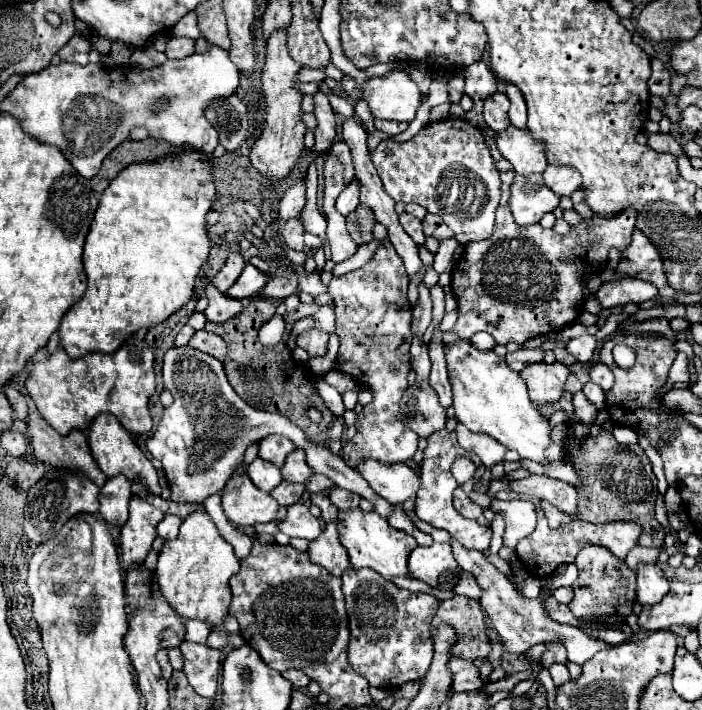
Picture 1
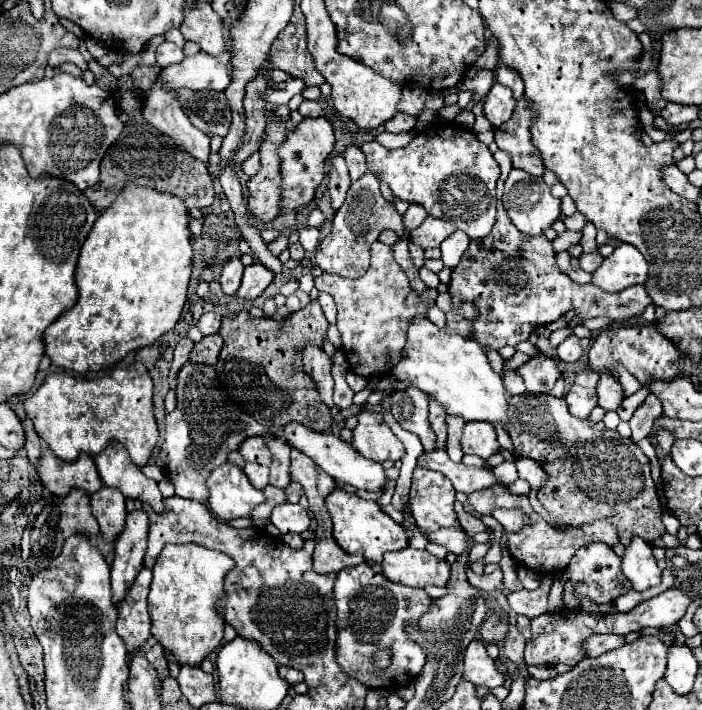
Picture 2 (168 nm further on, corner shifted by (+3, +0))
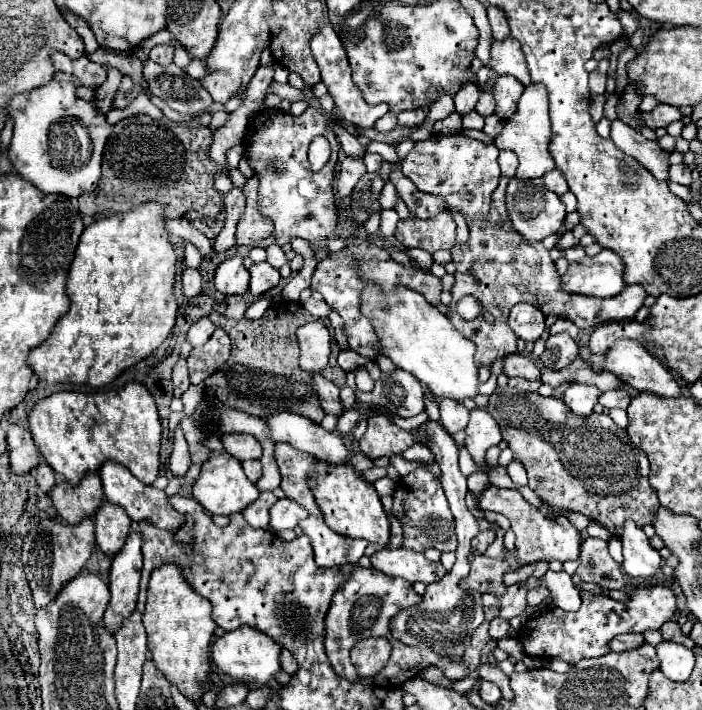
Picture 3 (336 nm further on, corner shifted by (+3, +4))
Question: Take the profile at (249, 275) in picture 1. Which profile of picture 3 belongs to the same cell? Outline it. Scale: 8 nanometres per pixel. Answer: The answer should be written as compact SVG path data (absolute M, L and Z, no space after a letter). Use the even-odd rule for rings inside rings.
M261 262L261 264L253 264L249 268L251 272L251 284L249 284L249 292L253 296L261 296L265 294L267 290L271 290L273 286L279 284L281 276L279 276L279 270L275 270L269 262Z

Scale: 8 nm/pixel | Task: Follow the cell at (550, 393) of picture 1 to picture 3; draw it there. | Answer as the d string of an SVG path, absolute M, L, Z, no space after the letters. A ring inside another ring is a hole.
M509 354L503 360L503 374L513 378L525 378L525 380L541 380L539 370L535 368L535 362L531 356L523 356L523 354Z

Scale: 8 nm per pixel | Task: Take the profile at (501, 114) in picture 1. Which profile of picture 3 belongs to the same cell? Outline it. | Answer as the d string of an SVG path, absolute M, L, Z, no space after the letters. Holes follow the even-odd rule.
M499 76L495 86L493 86L493 96L497 100L497 116L507 120L513 110L517 108L517 98L521 98L525 86L521 82L517 82L517 78L511 76Z

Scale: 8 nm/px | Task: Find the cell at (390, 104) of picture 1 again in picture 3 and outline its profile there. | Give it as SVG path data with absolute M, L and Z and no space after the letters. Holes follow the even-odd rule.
M323 22L321 26L321 32L317 36L311 38L311 52L321 68L321 78L323 78L323 84L327 86L329 94L333 96L335 100L335 106L341 114L343 120L359 126L359 128L371 128L381 116L385 116L389 112L389 106L387 104L377 104L377 106L369 106L365 100L363 100L363 94L361 90L353 84L351 80L351 68L349 68L349 62L347 62L347 54L343 50L343 44L339 42L339 36L335 34L333 26L329 22Z

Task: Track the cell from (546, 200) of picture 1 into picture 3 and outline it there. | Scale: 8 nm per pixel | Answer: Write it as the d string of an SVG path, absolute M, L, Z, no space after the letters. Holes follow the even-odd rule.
M513 178L507 186L507 212L513 222L513 228L519 230L529 242L541 242L547 236L557 234L567 214L565 204L559 200L557 194L543 186L541 178L527 182L517 182L517 178Z

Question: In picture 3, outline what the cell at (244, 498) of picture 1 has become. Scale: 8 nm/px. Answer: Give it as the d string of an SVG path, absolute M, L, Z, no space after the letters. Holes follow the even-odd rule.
M211 452L211 458L201 464L201 474L197 482L193 484L193 498L209 512L209 514L221 514L231 516L235 512L241 512L245 506L249 506L253 500L259 498L259 490L253 482L245 476L241 462L227 452Z

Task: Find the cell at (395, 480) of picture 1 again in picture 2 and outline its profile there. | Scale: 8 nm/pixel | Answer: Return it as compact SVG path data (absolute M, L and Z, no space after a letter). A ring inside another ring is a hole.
M291 422L285 426L285 440L289 442L289 446L301 450L303 454L307 454L309 458L313 458L329 476L333 476L337 482L345 482L351 484L355 488L363 488L369 492L381 492L383 488L387 488L389 478L385 476L385 468L379 462L373 462L369 458L363 458L361 454L357 454L357 450L343 442L339 436L335 434L321 434L321 432L313 432L307 426L301 426L297 422Z

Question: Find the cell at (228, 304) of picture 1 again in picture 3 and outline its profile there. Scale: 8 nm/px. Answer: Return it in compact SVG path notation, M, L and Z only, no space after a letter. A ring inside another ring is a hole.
M203 316L199 322L195 322L193 326L191 326L191 330L187 332L187 342L191 344L191 346L201 346L201 344L205 344L207 340L209 340L209 336L213 334L213 330L215 330L215 326L213 326L213 322L207 318L207 316Z

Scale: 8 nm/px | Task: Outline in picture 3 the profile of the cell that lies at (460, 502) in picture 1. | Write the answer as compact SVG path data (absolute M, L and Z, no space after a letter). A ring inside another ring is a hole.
M493 530L479 532L479 534L473 538L473 542L471 542L471 552L473 552L475 556L479 556L479 554L485 554L487 546L489 546L493 540L495 540L495 532L493 532Z

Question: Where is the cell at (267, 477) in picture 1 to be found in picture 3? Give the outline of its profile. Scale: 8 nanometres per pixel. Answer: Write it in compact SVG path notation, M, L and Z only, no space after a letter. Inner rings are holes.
M245 460L243 470L251 482L257 482L261 478L261 462L259 460Z

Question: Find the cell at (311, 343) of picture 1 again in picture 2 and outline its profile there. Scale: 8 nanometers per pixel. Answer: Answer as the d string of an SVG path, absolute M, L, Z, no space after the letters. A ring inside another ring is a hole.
M307 346L303 350L303 368L315 380L321 400L327 406L333 406L333 378L331 378L331 360L321 346Z

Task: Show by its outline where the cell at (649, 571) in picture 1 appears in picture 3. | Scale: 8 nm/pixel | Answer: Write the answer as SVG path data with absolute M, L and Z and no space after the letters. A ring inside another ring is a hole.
M625 522L625 530L621 534L623 544L623 568L633 578L649 578L657 574L661 568L659 552L649 544L649 538L635 522Z

